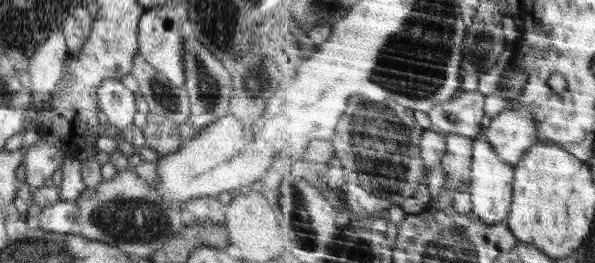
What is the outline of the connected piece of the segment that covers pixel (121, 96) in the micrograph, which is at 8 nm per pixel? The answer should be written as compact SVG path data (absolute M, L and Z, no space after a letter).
M119 78L104 80L96 90L98 106L106 114L112 127L126 129L133 124L136 96Z

